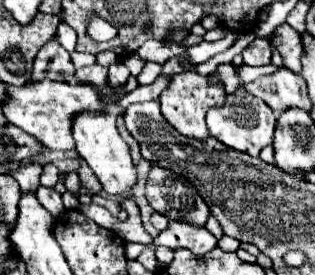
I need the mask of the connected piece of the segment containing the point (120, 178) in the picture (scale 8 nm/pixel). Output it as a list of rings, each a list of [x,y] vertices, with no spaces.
[[[159,76],[153,84],[137,86],[121,100],[106,104],[105,112],[79,112],[79,116],[73,118],[73,138],[77,144],[75,150],[85,158],[85,162],[89,164],[89,168],[93,170],[93,174],[97,176],[97,180],[101,182],[103,190],[109,196],[125,196],[125,192],[131,192],[131,186],[135,184],[135,178],[137,178],[131,156],[129,156],[129,146],[119,136],[115,120],[132,104],[157,100],[163,88],[167,86],[167,82],[169,82],[169,76]]]

